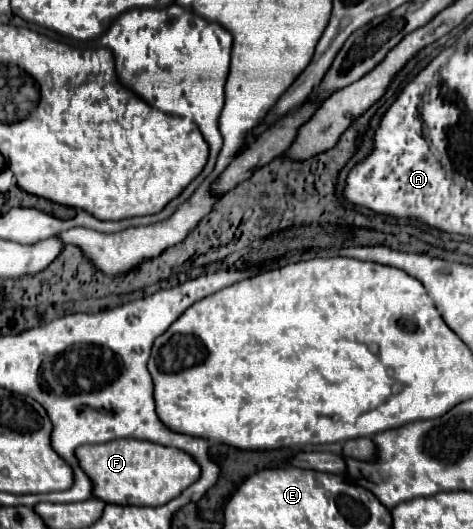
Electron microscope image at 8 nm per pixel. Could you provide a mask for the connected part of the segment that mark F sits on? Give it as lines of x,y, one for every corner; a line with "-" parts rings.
118,439
102,445
82,445
74,455
92,481
92,497
114,505
158,507
178,497
200,477
200,467
188,453
150,441

